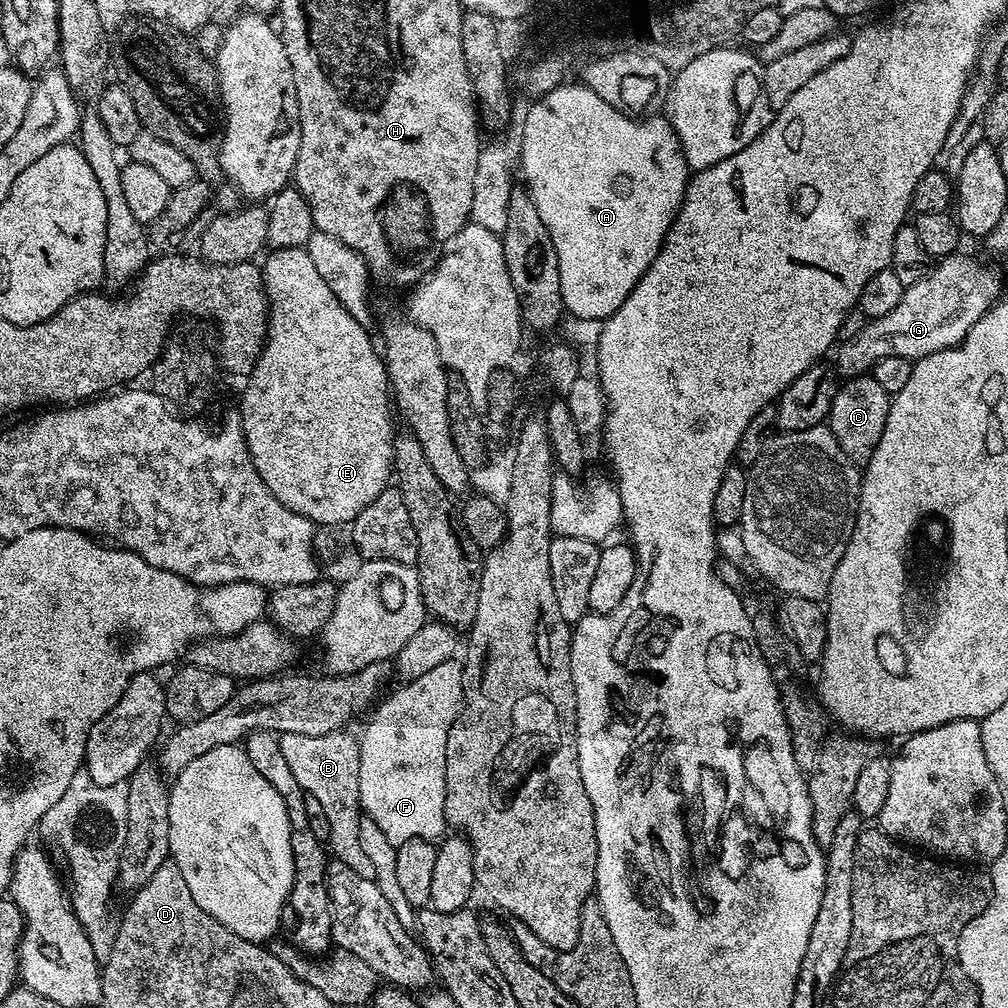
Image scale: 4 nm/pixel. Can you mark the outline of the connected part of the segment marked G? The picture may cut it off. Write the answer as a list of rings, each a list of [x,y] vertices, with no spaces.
[[[953,254],[943,257],[922,282],[904,289],[898,306],[888,314],[869,319],[853,340],[839,345],[840,353],[834,359],[839,375],[851,378],[867,373],[882,358],[901,356],[913,362],[938,350],[961,344],[968,331],[992,309],[1000,299],[1000,276],[992,268],[979,264],[972,256]]]

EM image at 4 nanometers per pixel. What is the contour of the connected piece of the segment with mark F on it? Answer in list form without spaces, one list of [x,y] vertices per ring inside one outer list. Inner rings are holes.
[[[450,659],[442,662],[439,666],[419,676],[419,678],[403,683],[399,691],[394,691],[388,698],[387,696],[375,707],[375,710],[363,736],[359,737],[359,768],[358,768],[358,790],[360,805],[365,815],[376,822],[382,830],[384,836],[388,838],[394,846],[408,842],[411,838],[422,838],[423,840],[435,841],[439,839],[446,830],[447,820],[445,818],[445,786],[446,786],[446,740],[449,737],[450,726],[457,720],[461,706],[464,701],[464,687],[462,678],[464,677],[463,663],[457,659]]]

